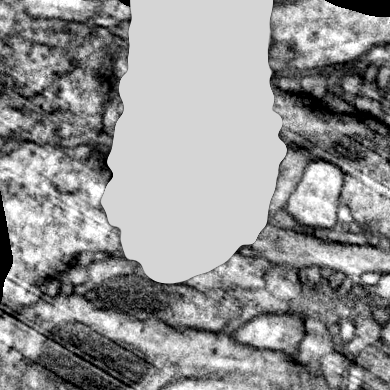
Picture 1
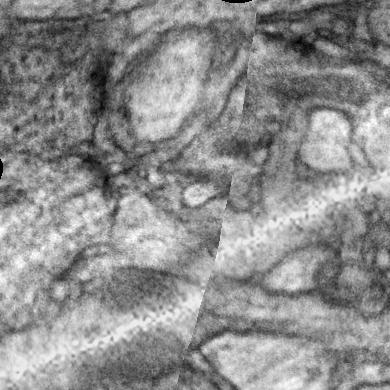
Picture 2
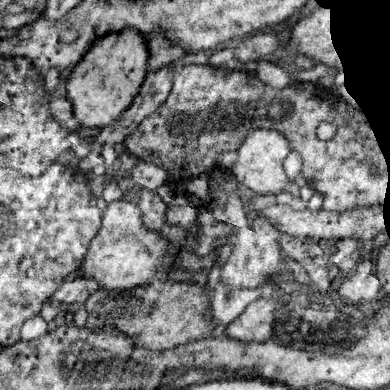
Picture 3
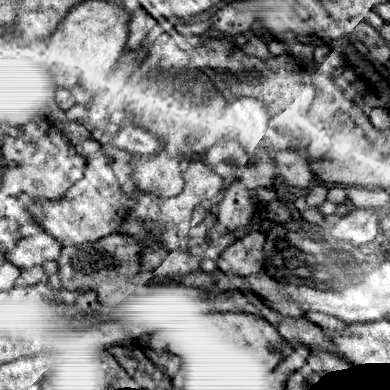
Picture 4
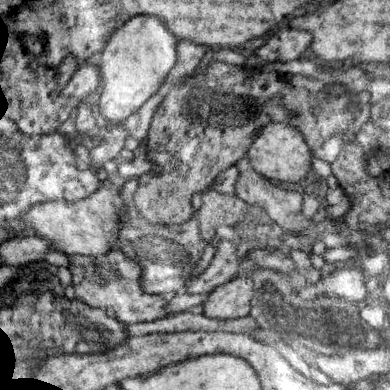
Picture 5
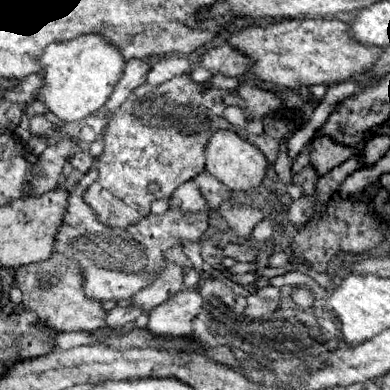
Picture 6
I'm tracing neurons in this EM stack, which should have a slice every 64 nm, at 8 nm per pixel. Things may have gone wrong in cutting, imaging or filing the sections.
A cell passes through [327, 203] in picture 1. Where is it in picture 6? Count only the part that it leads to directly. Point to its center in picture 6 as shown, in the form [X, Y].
[235, 162]

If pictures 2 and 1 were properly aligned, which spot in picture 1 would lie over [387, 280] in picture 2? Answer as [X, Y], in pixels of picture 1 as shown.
[349, 349]

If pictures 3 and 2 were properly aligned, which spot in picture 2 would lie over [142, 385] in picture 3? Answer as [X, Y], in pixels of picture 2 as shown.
[172, 363]

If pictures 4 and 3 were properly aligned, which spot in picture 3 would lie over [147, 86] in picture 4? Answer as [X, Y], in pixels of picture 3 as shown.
[163, 117]

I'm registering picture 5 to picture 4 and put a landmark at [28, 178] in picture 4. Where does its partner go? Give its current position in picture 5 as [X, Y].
[44, 187]

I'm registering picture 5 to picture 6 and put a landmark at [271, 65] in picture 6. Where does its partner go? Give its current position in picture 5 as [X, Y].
[318, 45]

